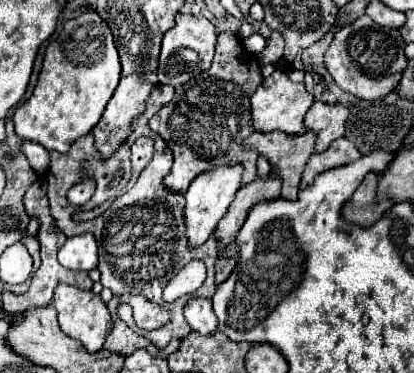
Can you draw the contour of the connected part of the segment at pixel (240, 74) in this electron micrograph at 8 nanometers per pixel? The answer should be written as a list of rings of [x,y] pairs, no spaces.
[[[219,34],[211,68],[195,80],[175,88],[173,100],[165,104],[149,122],[151,130],[155,130],[173,152],[173,166],[163,178],[165,188],[183,194],[203,172],[235,164],[243,166],[241,186],[257,178],[255,164],[259,154],[255,150],[243,150],[241,142],[255,132],[251,124],[249,98],[261,82],[263,76],[257,58],[241,46],[241,40],[235,34]]]

